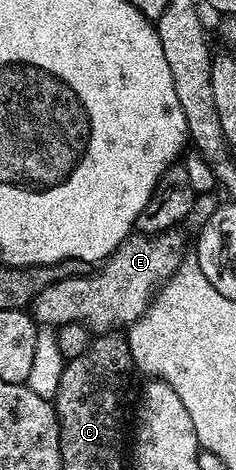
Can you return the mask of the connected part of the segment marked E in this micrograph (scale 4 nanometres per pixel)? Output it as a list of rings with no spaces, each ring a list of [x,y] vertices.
[[[165,231],[151,235],[129,235],[99,266],[97,273],[85,272],[79,277],[64,277],[61,281],[50,283],[45,289],[37,293],[30,302],[30,312],[37,322],[44,327],[59,327],[75,325],[77,323],[87,327],[93,334],[104,335],[116,324],[131,326],[148,309],[152,298],[160,291],[160,286],[180,268],[184,258],[184,237],[178,231]]]

